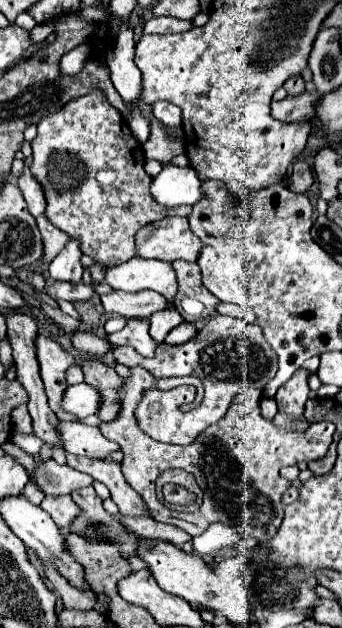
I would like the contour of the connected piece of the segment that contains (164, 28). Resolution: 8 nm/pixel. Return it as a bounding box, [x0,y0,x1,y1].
[144,16,192,34]

